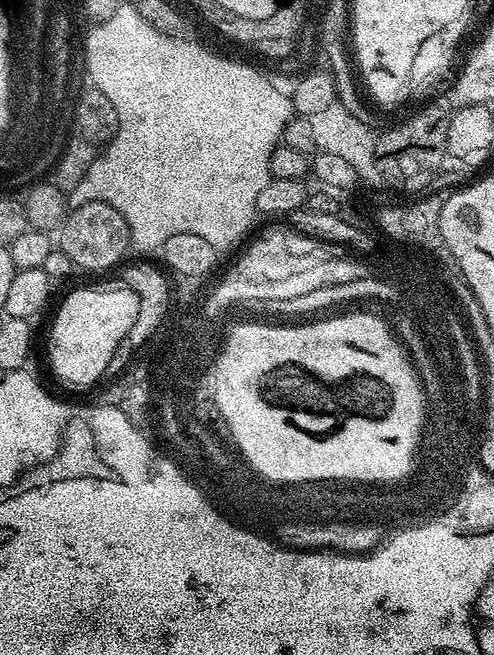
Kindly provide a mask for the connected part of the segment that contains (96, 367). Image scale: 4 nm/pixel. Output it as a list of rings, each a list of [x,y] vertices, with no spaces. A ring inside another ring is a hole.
[[[125,286],[118,288],[76,288],[60,304],[48,332],[48,360],[57,381],[76,390],[96,383],[110,366],[114,350],[131,334],[138,318],[139,298]]]

